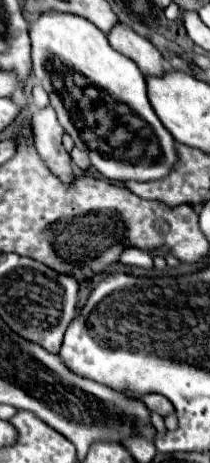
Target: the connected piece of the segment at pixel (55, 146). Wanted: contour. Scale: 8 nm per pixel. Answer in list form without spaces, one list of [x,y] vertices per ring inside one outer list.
[[[43,107],[43,109],[33,111],[31,125],[33,125],[33,135],[35,135],[35,147],[41,159],[49,165],[49,169],[57,177],[61,177],[65,183],[71,183],[73,181],[71,159],[69,159],[69,153],[61,145],[61,137],[65,131],[59,125],[53,109]]]

